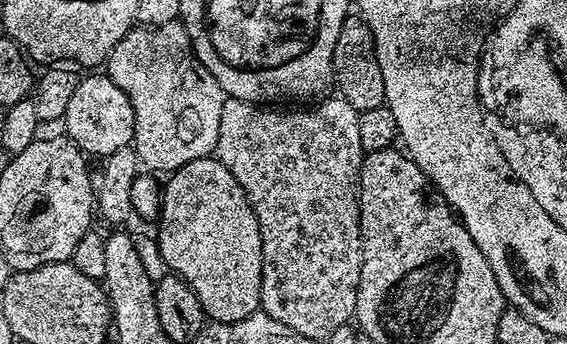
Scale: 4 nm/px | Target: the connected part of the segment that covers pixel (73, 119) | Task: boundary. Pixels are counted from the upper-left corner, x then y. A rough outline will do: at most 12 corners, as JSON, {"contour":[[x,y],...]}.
{"contour":[[106,74],[66,105],[67,139],[89,157],[131,145],[134,114]]}

